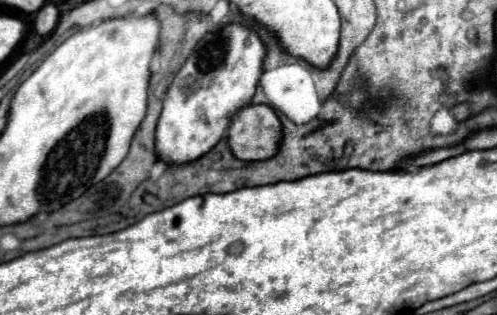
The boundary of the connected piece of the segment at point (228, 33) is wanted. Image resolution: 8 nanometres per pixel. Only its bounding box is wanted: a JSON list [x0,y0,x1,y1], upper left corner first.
[156,24,264,166]

